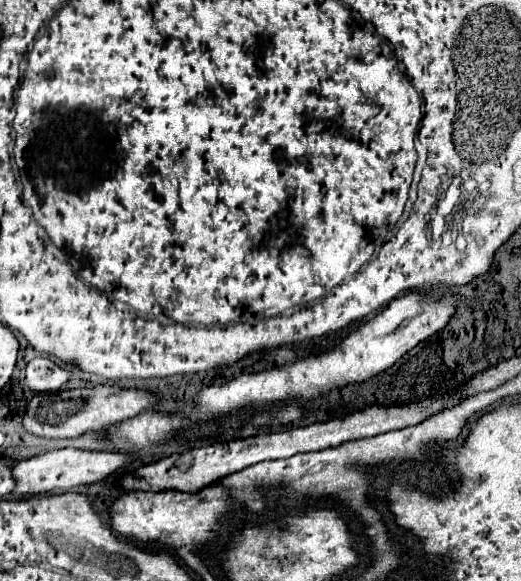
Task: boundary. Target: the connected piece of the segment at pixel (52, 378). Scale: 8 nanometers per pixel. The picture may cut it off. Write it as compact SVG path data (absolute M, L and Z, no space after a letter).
M33 358L25 370L25 386L31 392L55 392L69 380L69 368L57 366L49 358Z

